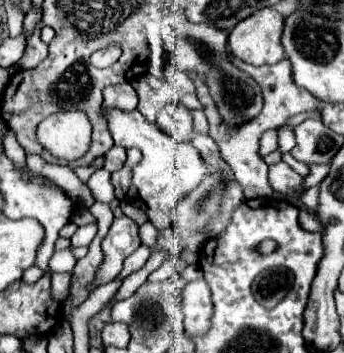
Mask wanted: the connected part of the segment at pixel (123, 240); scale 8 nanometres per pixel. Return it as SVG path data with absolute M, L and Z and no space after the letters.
M127 216L115 218L101 244L103 262L101 262L101 266L97 270L97 278L87 286L87 290L93 292L95 288L111 282L121 272L123 260L133 250L137 250L139 244L141 244L141 240L139 240L139 226L137 226L137 222L127 218Z

